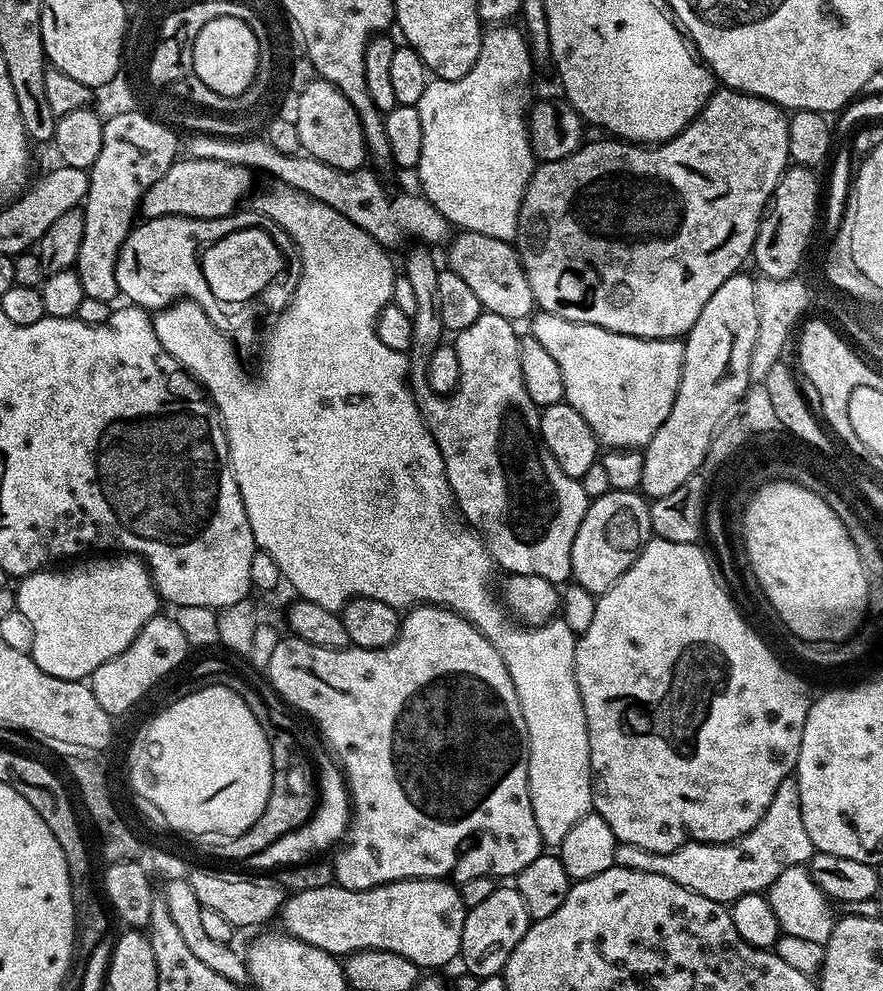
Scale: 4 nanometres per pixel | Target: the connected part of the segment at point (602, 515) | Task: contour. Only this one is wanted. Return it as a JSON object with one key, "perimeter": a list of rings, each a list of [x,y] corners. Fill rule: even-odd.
{"perimeter":[[[611,490],[589,503],[572,547],[572,580],[575,583],[599,594],[626,574],[626,570],[640,557],[641,550],[653,539],[648,505],[649,501],[639,491]]]}

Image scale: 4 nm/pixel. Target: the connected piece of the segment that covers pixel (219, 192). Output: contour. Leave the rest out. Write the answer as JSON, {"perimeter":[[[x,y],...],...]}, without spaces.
{"perimeter":[[[178,158],[170,166],[170,170],[166,170],[166,174],[162,174],[162,178],[158,178],[158,182],[150,186],[150,190],[146,190],[146,194],[140,199],[138,212],[141,217],[149,220],[163,216],[189,216],[199,220],[231,216],[237,211],[239,204],[236,203],[253,191],[252,176],[254,177],[253,169],[230,166],[230,162]]]}

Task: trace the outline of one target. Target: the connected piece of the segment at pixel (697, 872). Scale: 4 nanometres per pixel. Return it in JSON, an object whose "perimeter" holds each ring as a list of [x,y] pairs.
{"perimeter":[[[789,778],[778,786],[774,802],[746,835],[731,844],[698,844],[689,842],[673,852],[647,852],[633,844],[616,845],[616,864],[650,874],[662,874],[670,882],[678,882],[686,890],[694,890],[711,901],[731,904],[752,892],[764,892],[777,880],[782,870],[790,866],[807,865],[814,855],[810,834],[802,823],[802,798],[795,779]]]}

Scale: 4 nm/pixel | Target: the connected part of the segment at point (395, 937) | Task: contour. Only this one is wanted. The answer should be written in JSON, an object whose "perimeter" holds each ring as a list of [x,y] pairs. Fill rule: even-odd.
{"perimeter":[[[441,878],[439,880],[395,880],[394,882],[390,882],[389,884],[379,884],[378,886],[374,886],[370,890],[358,890],[357,892],[353,888],[341,888],[335,883],[327,884],[327,886],[325,886],[324,888],[315,888],[314,890],[302,890],[301,892],[289,895],[287,899],[285,899],[284,906],[282,909],[282,921],[284,920],[283,931],[287,933],[287,935],[293,936],[294,938],[298,938],[299,940],[301,940],[302,942],[306,942],[310,946],[318,946],[318,950],[326,950],[331,954],[331,956],[343,958],[348,956],[352,952],[361,952],[362,950],[370,950],[371,948],[373,948],[374,950],[390,950],[394,954],[402,954],[402,958],[410,958],[410,962],[414,962],[417,968],[421,970],[427,970],[427,968],[440,968],[443,966],[443,964],[450,963],[452,959],[455,961],[457,957],[459,957],[460,943],[462,942],[462,926],[464,925],[464,919],[466,918],[467,913],[468,909],[465,908],[464,903],[462,902],[459,887],[457,887],[457,885],[453,883],[453,881],[447,878]]]}

